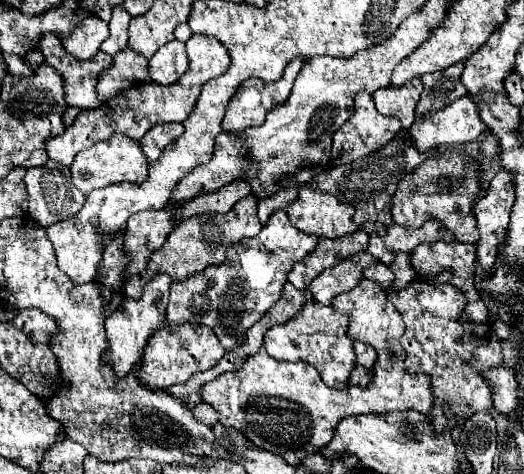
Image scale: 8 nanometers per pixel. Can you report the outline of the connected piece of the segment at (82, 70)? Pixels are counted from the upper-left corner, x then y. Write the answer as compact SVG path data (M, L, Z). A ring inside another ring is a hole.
M44 33L40 41L40 51L46 57L44 63L54 67L64 77L64 97L68 105L82 109L96 109L100 105L96 95L96 83L98 73L102 73L102 69L110 69L110 55L100 51L90 61L78 61L76 57L70 57L66 49L62 49L62 41L54 33Z

